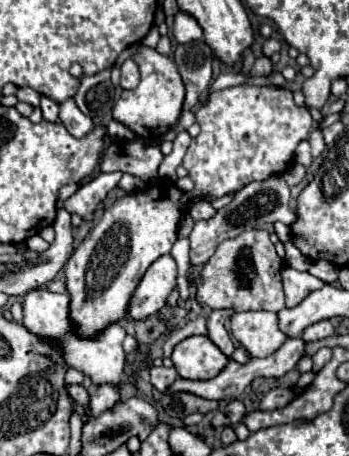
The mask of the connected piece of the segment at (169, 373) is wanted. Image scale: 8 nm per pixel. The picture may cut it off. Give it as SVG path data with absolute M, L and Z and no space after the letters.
M152 367L150 369L150 381L152 381L152 385L160 391L160 393L164 393L174 381L178 379L178 373L176 373L176 369L174 367Z

